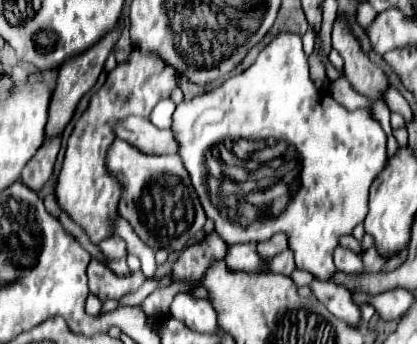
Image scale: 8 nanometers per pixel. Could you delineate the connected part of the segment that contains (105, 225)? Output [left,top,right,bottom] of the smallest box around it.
[56,44,178,244]

